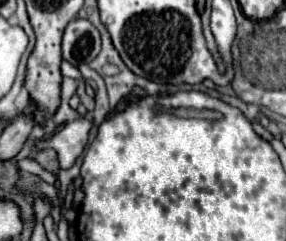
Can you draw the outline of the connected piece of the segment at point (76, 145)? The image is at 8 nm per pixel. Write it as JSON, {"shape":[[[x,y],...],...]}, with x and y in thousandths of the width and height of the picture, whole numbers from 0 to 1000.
{"shape":[[[308,485],[245,502],[203,560],[189,560],[189,568],[171,581],[140,585],[129,598],[129,622],[140,627],[157,614],[196,618],[203,668],[210,668],[217,643],[224,643],[224,660],[252,643],[259,668],[266,668],[266,651],[294,627],[301,593],[308,593],[308,552],[315,552],[315,535],[322,535],[322,510],[329,510],[329,502],[308,494]]]}

